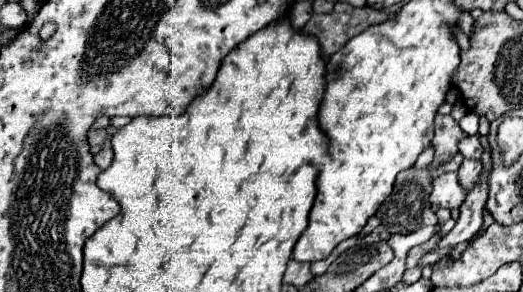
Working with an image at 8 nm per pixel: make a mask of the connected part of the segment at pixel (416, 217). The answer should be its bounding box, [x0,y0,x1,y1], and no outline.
[376,153,464,233]

